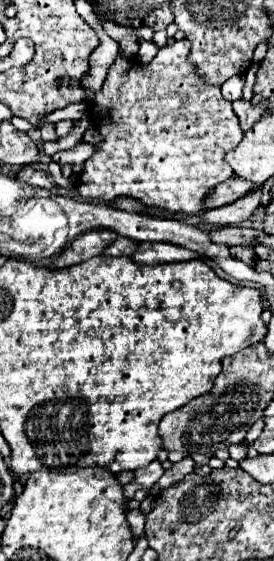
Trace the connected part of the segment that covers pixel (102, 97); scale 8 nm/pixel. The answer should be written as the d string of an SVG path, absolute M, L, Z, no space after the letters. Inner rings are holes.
M180 40L180 42L174 42L172 46L164 46L158 50L158 54L154 56L154 60L148 64L148 66L140 66L138 60L126 60L122 56L116 58L116 62L112 64L106 80L104 80L104 86L100 92L92 92L92 90L84 90L86 92L86 104L90 106L88 110L88 118L92 120L92 124L96 124L96 128L102 132L104 136L104 142L96 146L96 152L90 160L86 160L86 166L78 178L78 192L80 196L84 198L90 198L90 200L100 200L100 202L112 202L112 200L118 200L118 198L134 198L138 202L142 202L144 206L148 208L162 208L170 214L202 214L206 212L206 206L204 206L204 200L210 196L210 192L222 184L224 180L228 180L234 172L232 168L226 164L224 156L226 152L230 152L232 148L236 148L244 136L244 132L240 130L240 124L238 124L238 118L234 116L234 110L232 110L232 104L228 100L222 98L220 94L220 86L210 86L206 84L198 74L196 74L196 68L190 66L190 60L188 60L188 54L190 54L190 42L188 40Z

